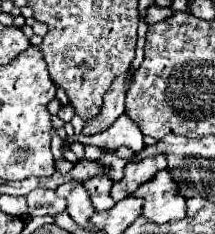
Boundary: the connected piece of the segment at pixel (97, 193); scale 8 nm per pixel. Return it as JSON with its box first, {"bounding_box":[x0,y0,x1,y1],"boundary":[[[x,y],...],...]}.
{"bounding_box":[84,175,116,211],"boundary":[[[96,175],[96,177],[88,179],[88,181],[84,181],[84,187],[90,193],[92,205],[94,205],[96,211],[108,211],[108,209],[112,209],[116,205],[114,199],[110,197],[112,181],[106,175]]]}

